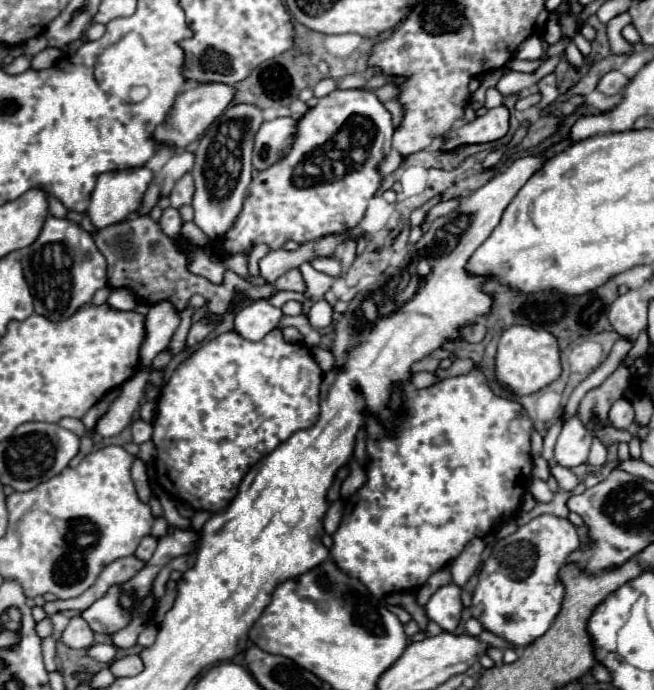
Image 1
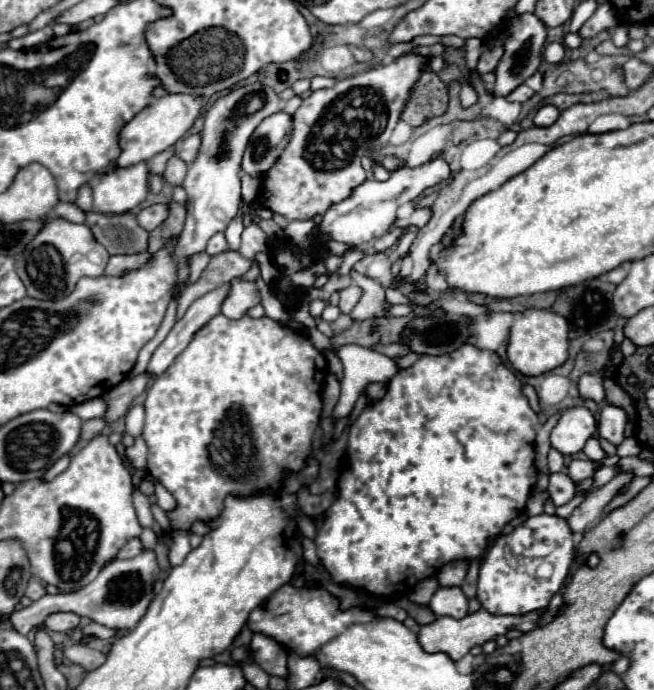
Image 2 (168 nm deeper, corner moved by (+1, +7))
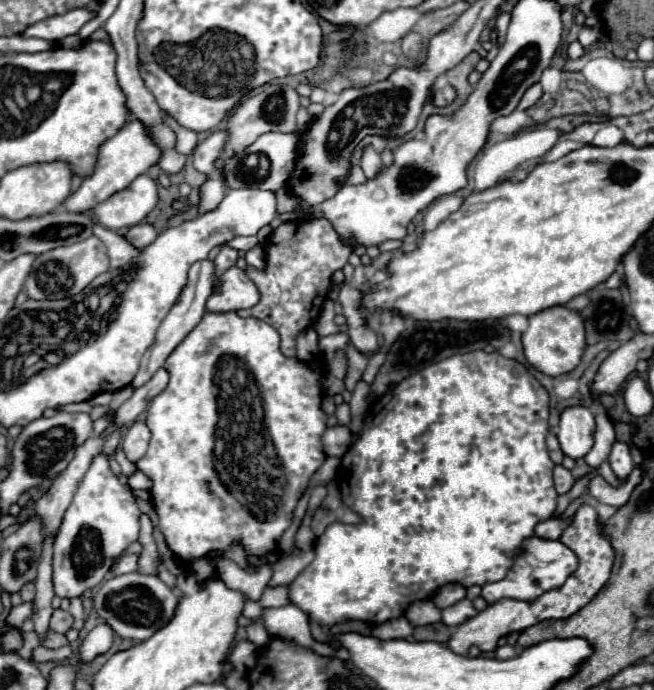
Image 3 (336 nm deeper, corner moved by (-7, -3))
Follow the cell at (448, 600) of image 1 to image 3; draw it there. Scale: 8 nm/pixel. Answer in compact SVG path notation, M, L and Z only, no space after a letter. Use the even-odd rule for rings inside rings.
M464 598L464 600L448 606L448 610L442 610L442 622L444 622L446 626L460 626L460 624L464 624L468 618L474 618L476 614L478 614L478 612L476 612L476 608L472 606L472 602L470 602L468 598Z

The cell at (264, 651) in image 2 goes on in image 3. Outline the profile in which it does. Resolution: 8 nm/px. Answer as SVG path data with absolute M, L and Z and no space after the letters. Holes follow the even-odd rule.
M260 618L256 620L256 624L248 626L246 630L248 630L248 640L250 640L252 644L256 644L256 646L260 646L260 648L268 646L268 642L270 642L270 634L266 632L266 628L264 628L264 624L262 624Z

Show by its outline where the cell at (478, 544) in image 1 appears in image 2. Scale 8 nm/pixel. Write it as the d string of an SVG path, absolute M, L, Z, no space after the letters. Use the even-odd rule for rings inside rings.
M456 560L440 568L440 572L436 574L436 580L440 586L462 586L466 570L468 570L468 562Z

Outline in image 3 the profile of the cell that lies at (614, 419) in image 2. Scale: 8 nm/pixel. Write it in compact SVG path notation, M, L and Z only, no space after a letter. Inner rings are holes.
M614 442L612 452L610 452L610 456L608 456L608 462L610 462L614 474L616 474L620 480L626 480L628 474L632 472L632 468L634 468L634 462L632 462L632 456L630 456L630 450L628 450L628 444L624 444L624 442Z

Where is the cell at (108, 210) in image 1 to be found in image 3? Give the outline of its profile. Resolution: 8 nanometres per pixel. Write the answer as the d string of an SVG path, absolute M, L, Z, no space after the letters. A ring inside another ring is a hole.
M142 174L128 188L112 194L108 200L94 208L98 222L104 228L118 230L130 228L142 222L158 202L158 184Z

